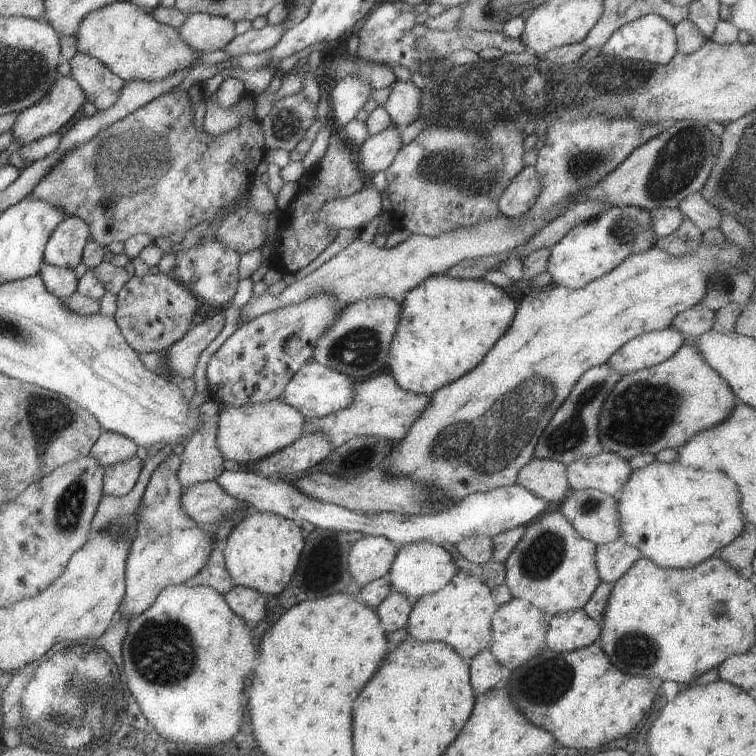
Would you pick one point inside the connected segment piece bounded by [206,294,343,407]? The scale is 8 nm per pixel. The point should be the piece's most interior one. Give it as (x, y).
(254, 365)

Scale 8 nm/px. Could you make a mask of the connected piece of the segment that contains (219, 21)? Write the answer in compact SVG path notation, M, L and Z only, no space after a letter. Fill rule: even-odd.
M194 13L179 28L183 41L198 53L223 49L235 36L235 23L226 17Z

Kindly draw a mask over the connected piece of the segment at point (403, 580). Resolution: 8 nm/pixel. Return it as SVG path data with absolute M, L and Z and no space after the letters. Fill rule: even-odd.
M418 541L398 546L398 554L395 562L391 564L388 578L396 592L415 601L421 596L444 588L456 573L458 573L456 561L443 546L430 541Z

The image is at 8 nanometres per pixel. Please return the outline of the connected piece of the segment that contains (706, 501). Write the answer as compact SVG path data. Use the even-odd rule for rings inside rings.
M656 460L633 470L627 483L616 493L621 536L635 546L644 557L662 568L687 569L712 557L724 545L730 544L743 530L744 522L738 512L740 492L738 486L724 472L704 472L692 467L684 468L678 460L661 463Z

